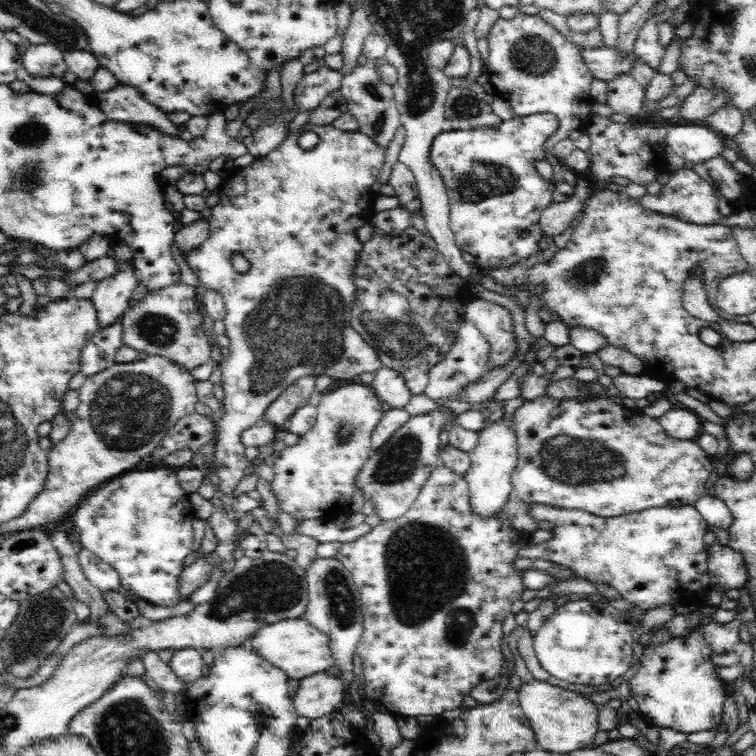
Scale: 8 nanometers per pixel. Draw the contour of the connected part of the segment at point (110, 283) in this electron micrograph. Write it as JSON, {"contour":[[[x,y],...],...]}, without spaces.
{"contour":[[[116,261],[116,272],[97,282],[91,301],[98,311],[100,328],[121,319],[127,309],[128,300],[136,290],[139,280],[135,267],[129,262]]]}

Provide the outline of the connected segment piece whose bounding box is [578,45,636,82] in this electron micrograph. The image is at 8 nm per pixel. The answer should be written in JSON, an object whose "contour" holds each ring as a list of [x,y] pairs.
{"contour":[[[584,45],[578,48],[583,63],[589,68],[593,78],[599,78],[608,82],[617,74],[628,73],[636,58],[630,56],[619,56],[613,49],[608,47],[588,47]]]}

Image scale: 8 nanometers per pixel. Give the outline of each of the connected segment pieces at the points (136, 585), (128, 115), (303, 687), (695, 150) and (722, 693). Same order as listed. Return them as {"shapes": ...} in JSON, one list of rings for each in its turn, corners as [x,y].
{"shapes":[[[[157,466],[150,468],[150,470],[134,470],[134,472],[127,472],[124,475],[120,475],[120,478],[114,478],[110,481],[106,481],[100,487],[96,488],[93,492],[90,492],[82,502],[79,504],[77,511],[72,515],[74,524],[78,527],[79,538],[83,548],[92,552],[103,560],[104,562],[111,564],[120,575],[121,586],[124,587],[128,594],[138,596],[140,599],[148,601],[156,606],[174,606],[179,601],[184,601],[179,598],[177,593],[178,577],[180,571],[183,569],[182,560],[190,554],[190,548],[192,548],[192,541],[194,541],[194,535],[192,530],[192,522],[197,518],[190,507],[188,501],[189,494],[184,492],[184,489],[179,485],[176,469],[167,468],[166,466]]],[[[119,82],[105,91],[95,91],[92,99],[112,120],[148,124],[156,128],[160,128],[162,131],[170,133],[170,135],[174,135],[174,137],[178,137],[178,130],[175,129],[176,125],[172,124],[166,118],[165,112],[162,112],[153,104],[146,102],[146,100],[144,100],[144,96],[133,86]]],[[[326,671],[298,680],[298,690],[296,690],[296,694],[293,697],[293,706],[297,716],[314,720],[332,714],[342,702],[342,692],[344,692],[342,682],[337,676],[333,676]]],[[[701,124],[672,125],[668,127],[668,136],[666,142],[678,156],[682,156],[688,162],[688,165],[702,164],[721,154],[723,151],[723,138],[708,126]]],[[[694,629],[684,638],[675,637],[667,643],[644,649],[643,665],[630,681],[632,684],[631,696],[640,705],[639,713],[646,715],[648,720],[657,727],[670,728],[682,734],[692,734],[714,730],[723,724],[724,704],[729,700],[731,691],[727,684],[716,677],[714,666],[710,662],[711,646],[704,640],[701,629]]]]}

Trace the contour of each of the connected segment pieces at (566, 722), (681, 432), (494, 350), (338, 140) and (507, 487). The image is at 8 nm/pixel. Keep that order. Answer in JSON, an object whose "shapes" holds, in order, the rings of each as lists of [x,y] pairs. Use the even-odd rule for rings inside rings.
{"shapes":[[[[530,679],[518,689],[521,708],[528,717],[540,748],[562,755],[591,745],[598,732],[598,706],[584,694]]],[[[686,408],[669,409],[657,421],[666,435],[678,440],[695,440],[701,432],[701,418]]],[[[475,299],[466,308],[467,321],[476,326],[490,343],[490,368],[504,364],[518,348],[514,342],[514,325],[510,312],[503,306],[486,299]]],[[[305,124],[303,130],[314,132],[318,136],[317,144],[311,149],[300,147],[300,132],[292,132],[288,135],[274,150],[271,150],[266,156],[257,157],[256,160],[247,167],[234,168],[228,177],[223,180],[219,190],[221,200],[210,210],[210,217],[207,219],[209,228],[209,236],[204,243],[188,257],[184,257],[194,274],[196,274],[201,284],[201,290],[213,290],[221,295],[225,306],[224,328],[226,329],[226,337],[230,341],[228,346],[229,354],[221,360],[221,378],[220,382],[224,397],[220,404],[221,415],[215,420],[215,439],[216,439],[216,465],[215,473],[221,481],[221,490],[226,494],[231,494],[238,481],[242,480],[244,470],[249,464],[246,458],[244,443],[242,443],[241,434],[251,426],[258,425],[260,420],[264,420],[270,404],[282,394],[286,388],[293,385],[302,375],[322,376],[327,374],[338,380],[346,380],[346,378],[354,378],[362,372],[374,372],[380,368],[380,361],[376,353],[364,339],[351,329],[352,320],[351,308],[353,305],[354,285],[350,280],[349,274],[353,272],[356,256],[362,248],[362,244],[356,239],[356,231],[368,224],[374,216],[374,200],[376,195],[372,191],[374,185],[380,176],[380,170],[384,166],[384,157],[386,156],[387,147],[381,147],[380,144],[372,140],[370,136],[358,129],[354,132],[346,132],[338,130],[330,125],[312,126]],[[234,252],[242,252],[244,257],[250,263],[250,270],[245,274],[239,274],[234,270],[230,263],[230,257]]],[[[502,419],[494,423],[492,426],[485,430],[480,430],[478,436],[478,444],[476,444],[474,450],[468,453],[470,459],[470,468],[463,474],[464,480],[468,487],[469,505],[470,510],[474,516],[480,518],[492,518],[495,519],[496,514],[500,510],[504,510],[506,502],[508,502],[508,496],[512,492],[514,485],[512,485],[512,473],[514,473],[517,466],[517,448],[515,443],[515,436],[512,429],[509,427],[509,422],[504,423]]]]}

